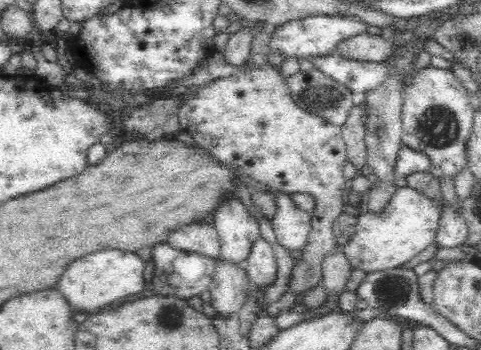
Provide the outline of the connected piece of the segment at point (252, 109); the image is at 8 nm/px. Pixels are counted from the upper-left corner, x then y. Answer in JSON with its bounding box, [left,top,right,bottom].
[178,55,349,291]

